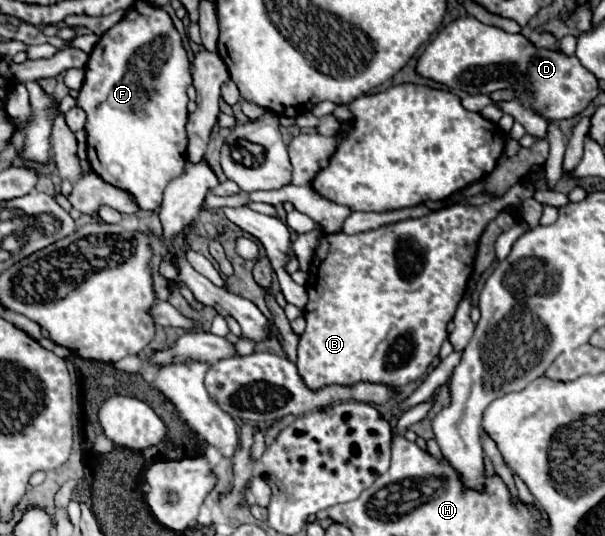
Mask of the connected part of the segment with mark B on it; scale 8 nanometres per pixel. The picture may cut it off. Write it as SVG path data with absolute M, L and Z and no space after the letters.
M518 183L498 201L494 199L482 205L450 205L418 219L404 219L356 235L324 233L316 245L306 283L306 331L300 335L296 361L304 383L310 389L334 383L354 385L358 381L404 387L424 375L448 337L446 327L466 293L466 285L474 271L472 265L478 241L486 225L494 221L504 207L516 205L532 195L532 187Z

